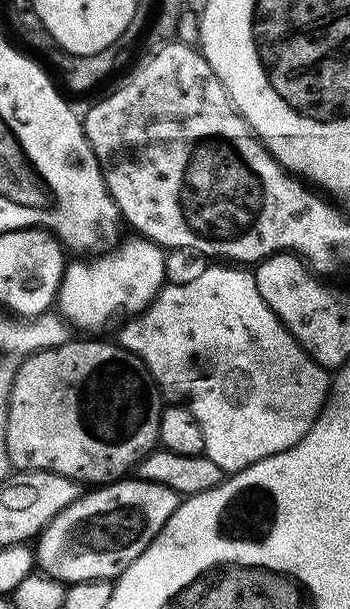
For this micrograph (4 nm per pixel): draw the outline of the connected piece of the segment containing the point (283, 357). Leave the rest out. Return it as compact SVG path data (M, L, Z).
M239 265L211 266L215 267L205 268L200 275L195 275L192 279L185 280L184 283L168 282L145 311L139 312L138 315L128 318L124 322L127 324L120 329L117 342L126 351L132 351L134 355L141 357L141 361L155 378L156 387L166 398L167 395L171 398L168 400L172 404L187 407L189 413L193 413L193 417L197 417L197 425L201 425L201 434L205 437L203 454L209 457L209 461L213 461L225 473L234 473L257 461L265 461L265 457L273 457L273 453L281 453L285 449L297 445L297 441L301 441L301 437L305 437L305 433L309 433L313 421L317 421L321 409L327 403L332 380L329 378L328 368L313 361L311 356L304 351L303 346L291 336L289 329L285 329L285 325L275 316L273 309L269 309L269 305L265 305L265 300L262 299L261 292L257 289L254 270L244 269Z

